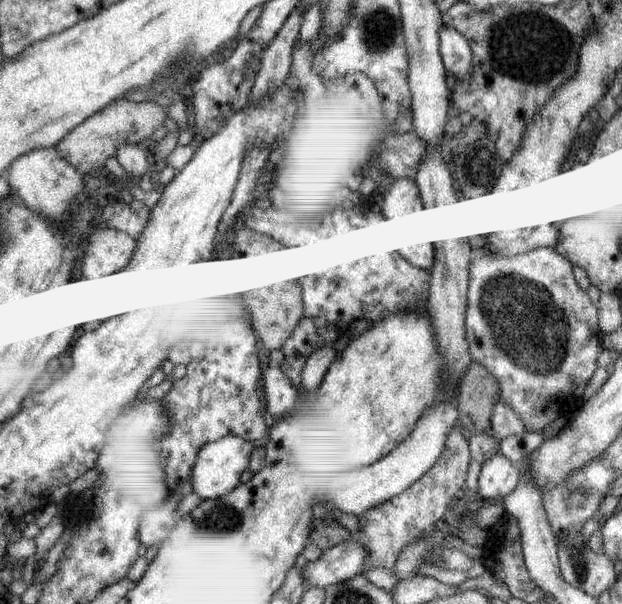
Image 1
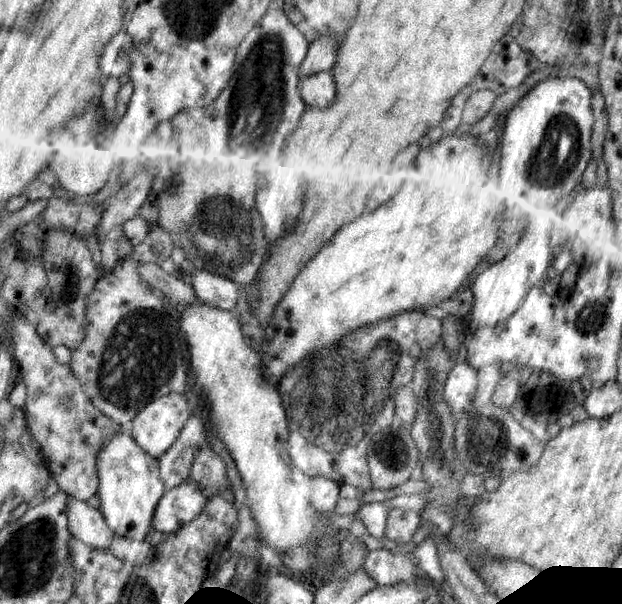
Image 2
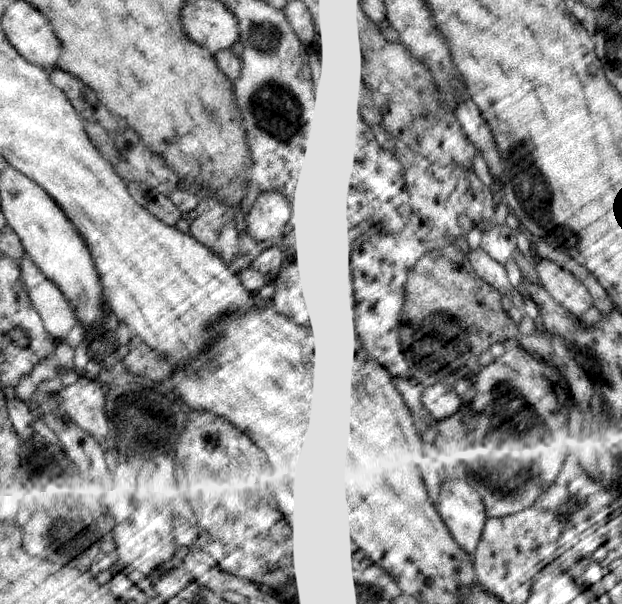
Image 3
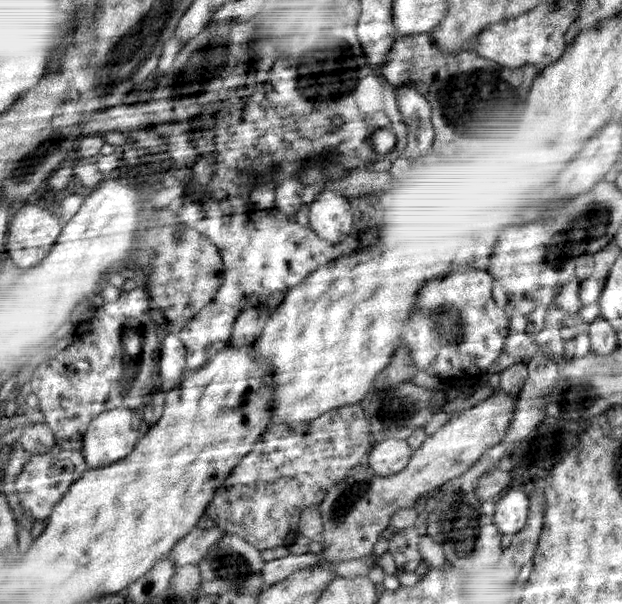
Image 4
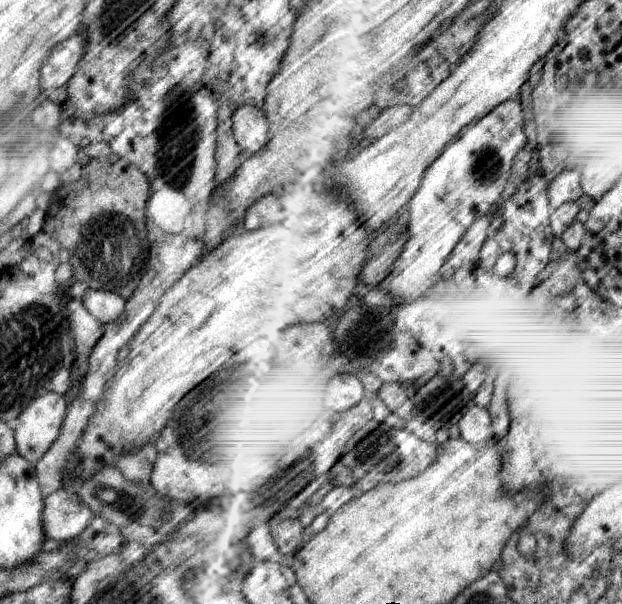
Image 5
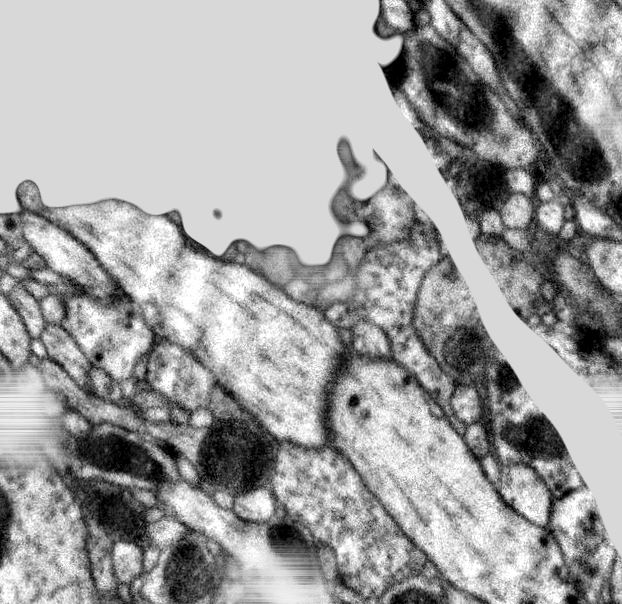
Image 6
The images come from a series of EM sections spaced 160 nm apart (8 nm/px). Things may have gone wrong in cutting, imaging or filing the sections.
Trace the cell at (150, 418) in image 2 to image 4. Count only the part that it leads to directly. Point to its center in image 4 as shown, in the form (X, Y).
(113, 437)

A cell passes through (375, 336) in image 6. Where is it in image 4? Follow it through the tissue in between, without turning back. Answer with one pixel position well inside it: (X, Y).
(250, 327)

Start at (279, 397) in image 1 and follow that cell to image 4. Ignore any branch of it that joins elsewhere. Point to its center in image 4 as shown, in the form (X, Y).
(174, 354)

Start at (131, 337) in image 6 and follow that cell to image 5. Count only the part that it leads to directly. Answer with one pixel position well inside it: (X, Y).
(467, 252)

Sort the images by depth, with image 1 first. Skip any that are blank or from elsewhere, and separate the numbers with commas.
1, 4, 6, 3, 5, 2

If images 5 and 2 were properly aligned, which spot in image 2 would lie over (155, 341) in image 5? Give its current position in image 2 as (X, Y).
(272, 328)

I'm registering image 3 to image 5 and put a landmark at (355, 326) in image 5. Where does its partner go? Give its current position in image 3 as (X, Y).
(153, 411)

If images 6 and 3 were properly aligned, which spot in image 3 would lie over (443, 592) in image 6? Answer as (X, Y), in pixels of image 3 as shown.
(367, 588)

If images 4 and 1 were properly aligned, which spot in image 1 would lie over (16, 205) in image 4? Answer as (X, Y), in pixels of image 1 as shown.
(85, 217)

